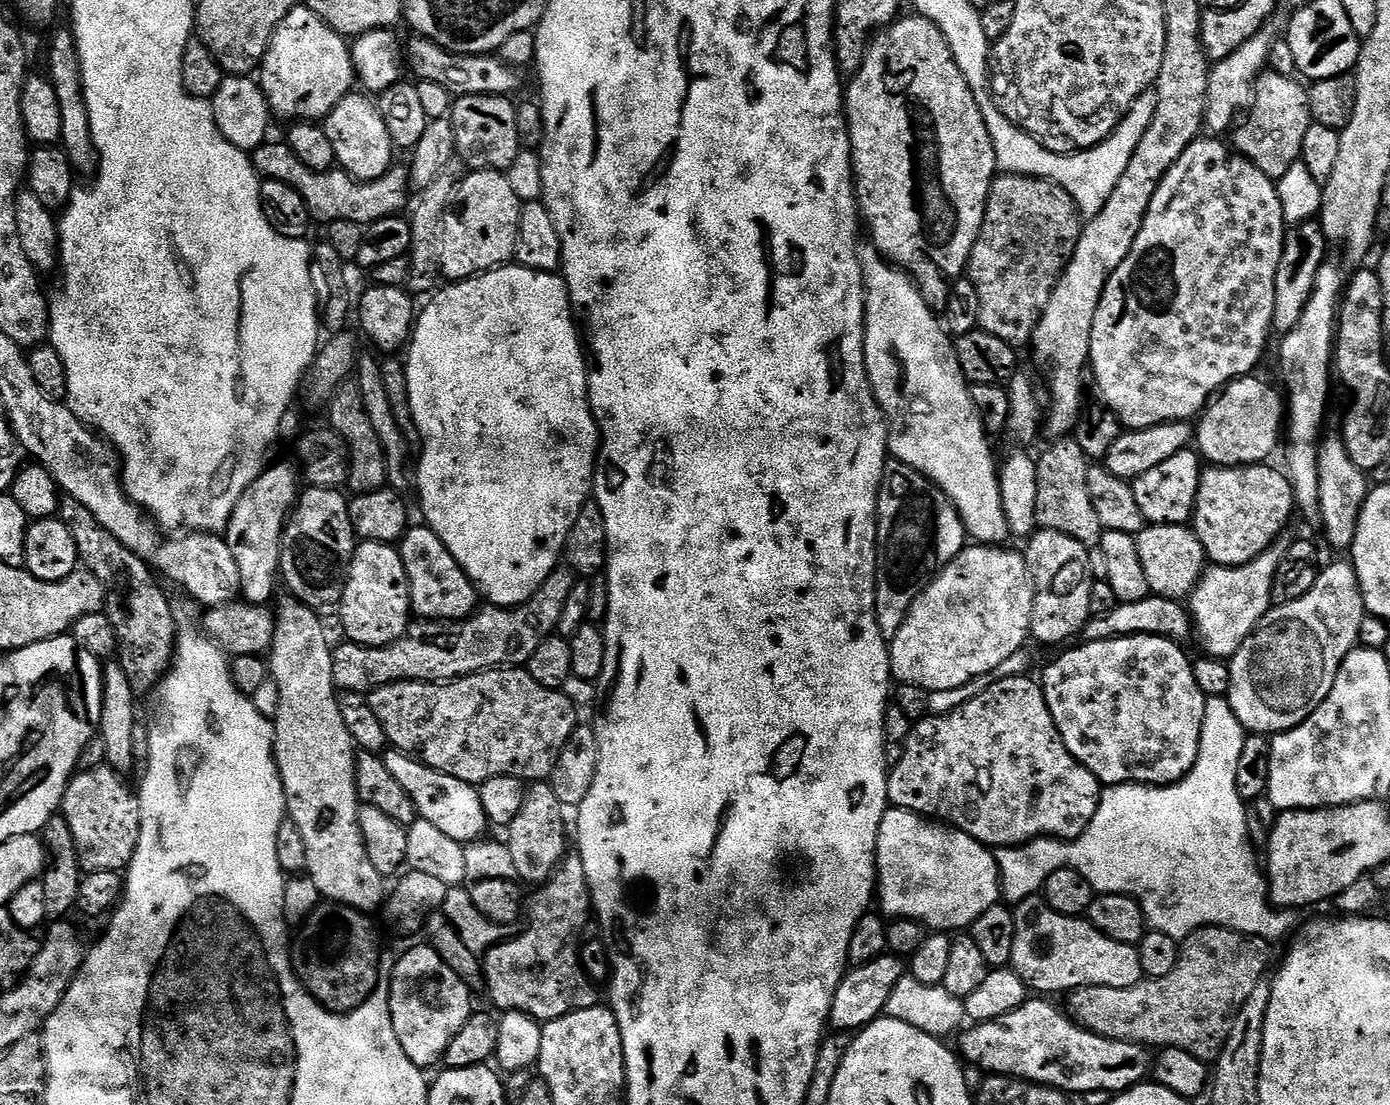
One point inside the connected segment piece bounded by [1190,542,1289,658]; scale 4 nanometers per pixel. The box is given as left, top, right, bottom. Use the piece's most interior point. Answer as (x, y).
(1228, 604)

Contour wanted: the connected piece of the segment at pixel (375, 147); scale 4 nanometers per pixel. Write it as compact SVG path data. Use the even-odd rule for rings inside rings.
M350 94L346 98L342 98L342 102L338 102L338 106L334 106L334 110L323 121L323 126L330 134L330 142L334 142L337 165L343 171L351 174L356 180L377 180L386 175L394 166L394 160L392 160L394 145L390 138L386 118L380 113L379 103L371 95L356 95Z

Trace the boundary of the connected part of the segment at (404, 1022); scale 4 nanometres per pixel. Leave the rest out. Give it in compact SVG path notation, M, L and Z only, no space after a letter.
M431 946L412 948L397 962L388 1001L398 1042L402 1042L402 1050L406 1050L406 1058L410 1058L414 1066L429 1070L443 1061L446 1046L450 1046L454 1034L472 1017L472 999L473 993L462 978Z

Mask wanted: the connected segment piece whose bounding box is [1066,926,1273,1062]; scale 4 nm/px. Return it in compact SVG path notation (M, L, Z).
M1205 926L1199 928L1197 932L1193 932L1187 940L1179 945L1180 956L1177 958L1177 965L1170 974L1165 977L1154 977L1152 979L1145 978L1139 980L1134 986L1086 986L1085 988L1074 988L1067 993L1068 1004L1066 1003L1066 1011L1077 1024L1081 1024L1086 1028L1104 1038L1111 1040L1125 1040L1131 1044L1143 1044L1151 1046L1156 1050L1166 1048L1177 1048L1178 1050L1186 1050L1186 1054L1190 1054L1194 1058L1205 1062L1214 1062L1222 1054L1222 1050L1226 1046L1226 1042L1230 1038L1230 1030L1234 1026L1234 1022L1238 1018L1238 1010L1242 1010L1242 1006L1246 1006L1246 998L1250 998L1250 994L1254 994L1256 987L1265 979L1264 976L1268 972L1268 963L1272 960L1273 945L1269 941L1258 938L1254 934L1242 934L1234 931L1233 928L1221 928L1219 926Z

